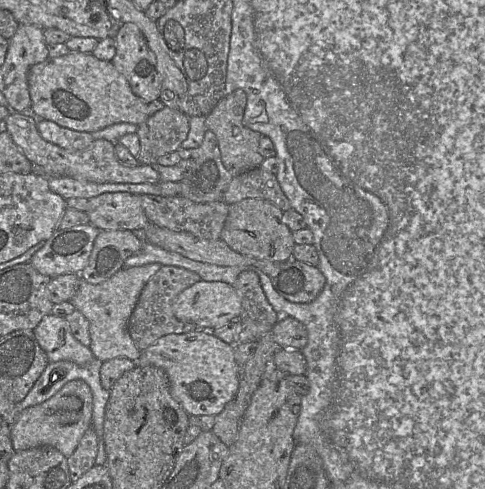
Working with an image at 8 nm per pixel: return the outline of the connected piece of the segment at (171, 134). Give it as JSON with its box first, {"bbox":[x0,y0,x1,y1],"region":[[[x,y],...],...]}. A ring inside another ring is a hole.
{"bbox":[139,106,189,165],"region":[[[165,106],[139,124],[139,164],[153,165],[159,157],[177,151],[188,136],[189,119],[182,111]]]}

